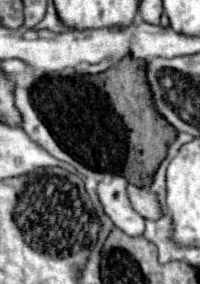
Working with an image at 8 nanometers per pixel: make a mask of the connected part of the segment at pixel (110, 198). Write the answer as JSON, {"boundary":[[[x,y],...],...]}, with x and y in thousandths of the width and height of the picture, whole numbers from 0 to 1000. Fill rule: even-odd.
{"boundary":[[[565,620],[555,641],[495,641],[495,704],[585,803],[645,831],[705,831],[725,817],[725,768],[655,732],[635,690],[635,627]]]}

